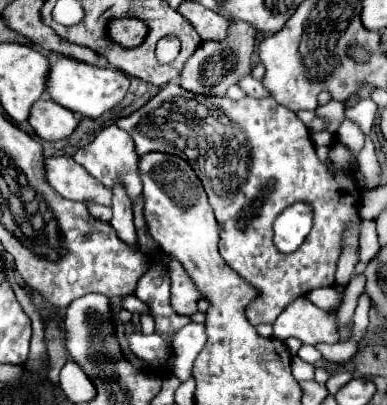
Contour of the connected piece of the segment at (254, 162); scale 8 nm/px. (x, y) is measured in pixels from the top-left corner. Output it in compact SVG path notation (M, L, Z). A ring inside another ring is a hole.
M167 84L143 108L125 118L119 118L117 126L129 132L135 142L137 154L159 150L177 154L191 164L191 168L203 182L203 188L209 196L209 204L219 222L219 252L223 260L243 278L247 278L257 290L261 290L261 298L245 310L245 316L253 326L265 322L273 324L273 320L295 298L305 296L313 288L333 286L335 264L345 246L345 232L359 220L361 188L353 176L355 164L351 158L351 150L345 144L337 140L331 146L331 158L325 164L317 158L305 124L297 118L295 112L277 104L271 96L263 100L245 96L235 102L225 96L193 94L181 88L179 84ZM295 202L305 202L313 206L313 228L295 252L283 254L273 244L273 222L281 214L281 208L285 210Z

